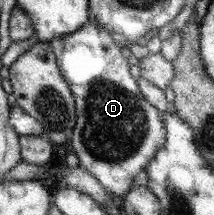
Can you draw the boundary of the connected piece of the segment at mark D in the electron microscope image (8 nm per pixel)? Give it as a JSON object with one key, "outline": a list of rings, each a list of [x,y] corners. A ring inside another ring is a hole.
{"outline":[[[92,19],[86,21],[78,31],[56,37],[50,40],[49,44],[56,54],[60,75],[73,95],[75,125],[69,138],[71,151],[75,153],[78,165],[86,168],[86,171],[100,182],[106,193],[112,197],[124,195],[130,189],[134,175],[146,169],[152,156],[164,144],[167,135],[164,119],[160,119],[160,111],[152,106],[140,93],[139,87],[136,87],[134,77],[128,73],[128,63],[120,55],[118,43],[114,43],[102,27],[94,25]]]}

